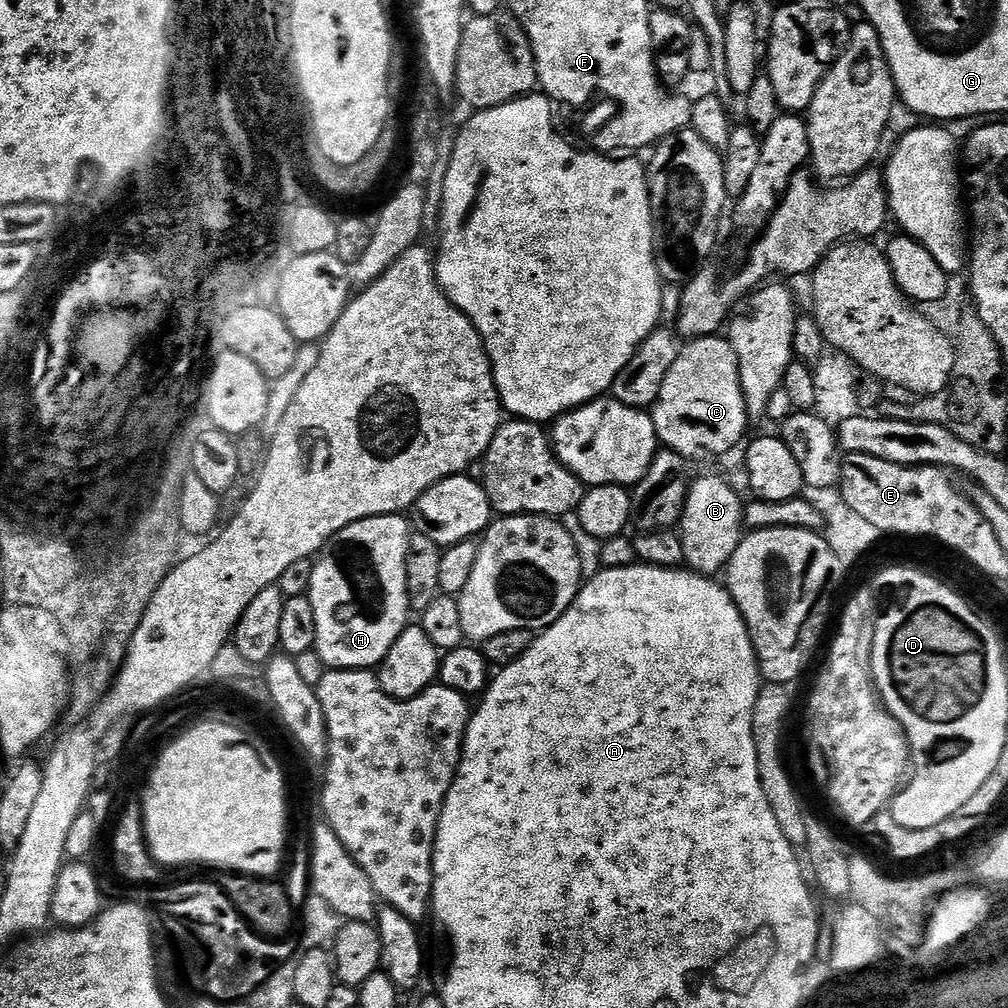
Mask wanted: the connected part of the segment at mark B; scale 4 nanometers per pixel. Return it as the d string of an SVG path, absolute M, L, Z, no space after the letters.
M722 477L693 479L678 525L682 551L686 553L684 563L691 571L716 578L727 569L730 558L734 558L734 550L738 550L746 535L745 507L745 501L740 501L739 494Z

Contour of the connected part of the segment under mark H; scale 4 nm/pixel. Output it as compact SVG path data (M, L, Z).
M403 515L375 516L354 522L328 541L312 566L310 586L306 593L314 606L314 623L318 625L316 647L322 662L329 669L375 669L386 658L390 646L410 623L406 564L413 529Z

